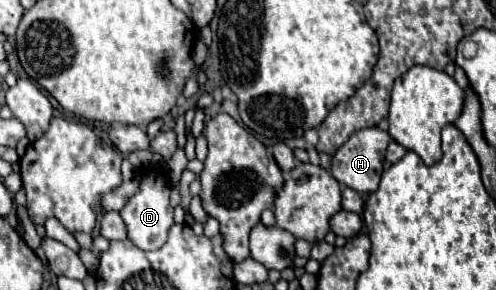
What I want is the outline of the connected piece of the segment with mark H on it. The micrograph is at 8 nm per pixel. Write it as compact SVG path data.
M364 128L364 130L354 132L348 138L348 142L344 142L338 148L338 152L334 154L332 168L330 168L332 176L340 184L344 184L344 186L348 186L348 188L352 188L352 190L356 190L360 194L374 192L378 188L378 184L380 184L382 164L384 164L384 156L386 156L388 142L390 142L390 134L388 132L382 132L380 128Z

